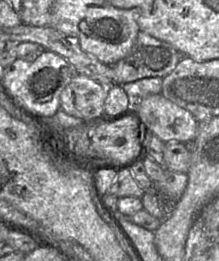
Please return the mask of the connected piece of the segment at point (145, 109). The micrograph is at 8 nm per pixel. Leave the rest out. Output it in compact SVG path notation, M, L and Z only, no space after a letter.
M159 94L132 102L139 122L163 142L191 143L197 136L199 122L186 109Z

